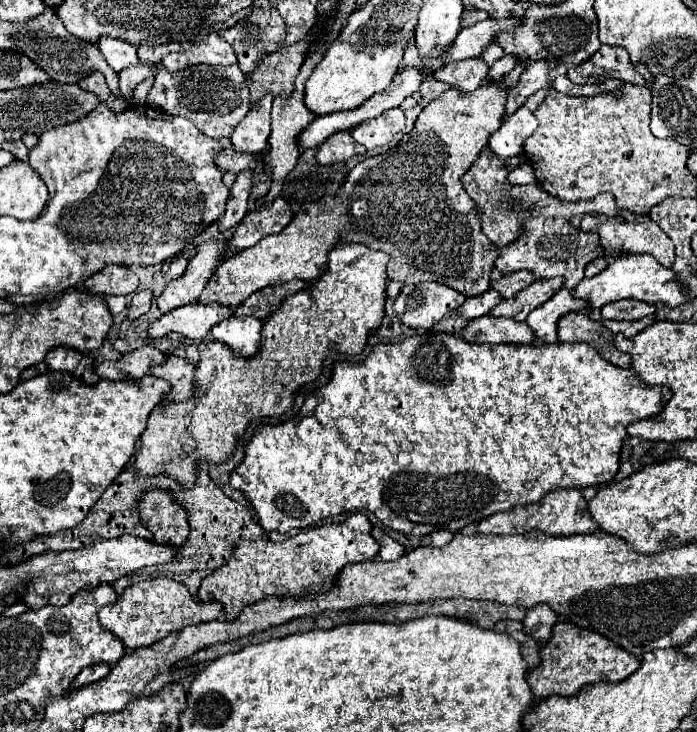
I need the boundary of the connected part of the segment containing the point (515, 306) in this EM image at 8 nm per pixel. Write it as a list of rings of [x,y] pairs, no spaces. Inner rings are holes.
[[[563,278],[535,280],[531,286],[527,286],[523,292],[517,292],[513,298],[501,300],[491,310],[491,314],[493,316],[503,316],[503,318],[513,318],[517,322],[525,322],[527,316],[535,308],[539,308],[549,298],[553,298],[561,288],[563,288]]]

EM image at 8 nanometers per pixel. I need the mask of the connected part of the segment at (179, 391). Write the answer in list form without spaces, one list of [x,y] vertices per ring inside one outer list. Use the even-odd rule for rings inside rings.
[[[167,356],[163,364],[151,366],[151,374],[165,378],[171,384],[171,390],[167,392],[167,402],[179,402],[193,396],[193,384],[195,384],[195,366],[181,356]]]

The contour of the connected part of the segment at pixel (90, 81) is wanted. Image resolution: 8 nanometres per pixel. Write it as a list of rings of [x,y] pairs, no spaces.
[[[91,72],[87,78],[83,78],[83,82],[79,82],[81,88],[97,94],[101,98],[101,102],[105,102],[105,98],[111,94],[109,88],[107,88],[107,82],[105,82],[105,76],[101,72]]]

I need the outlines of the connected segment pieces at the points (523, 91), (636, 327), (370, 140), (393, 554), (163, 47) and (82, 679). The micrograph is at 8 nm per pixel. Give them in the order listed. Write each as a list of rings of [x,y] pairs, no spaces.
[[[537,60],[527,66],[527,70],[519,78],[519,84],[511,90],[503,88],[503,80],[483,82],[473,92],[461,92],[457,86],[451,86],[437,100],[433,100],[423,108],[423,112],[415,120],[415,128],[409,134],[405,134],[395,148],[391,148],[385,154],[371,156],[359,162],[349,172],[343,188],[339,188],[335,196],[325,196],[315,204],[305,204],[285,226],[283,232],[265,236],[255,246],[225,258],[219,264],[217,272],[205,284],[199,302],[239,306],[245,298],[265,288],[267,284],[283,284],[289,280],[313,282],[315,278],[319,278],[321,268],[325,268],[327,252],[335,246],[337,240],[361,242],[373,250],[387,252],[391,256],[387,268],[391,280],[401,280],[405,284],[419,284],[425,280],[433,280],[447,284],[465,296],[483,294],[491,286],[489,272],[493,270],[499,250],[483,234],[475,204],[473,200],[469,200],[469,194],[463,190],[461,176],[479,158],[481,148],[487,144],[489,136],[495,130],[499,130],[503,118],[515,112],[519,106],[523,106],[525,100],[531,94],[535,94],[539,88],[545,88],[549,84],[549,72],[551,72],[549,62]]]
[[[645,316],[645,318],[641,318],[641,320],[623,320],[623,322],[617,322],[617,320],[603,320],[603,322],[605,322],[605,326],[607,326],[613,334],[621,332],[623,336],[633,338],[635,334],[639,334],[641,330],[645,330],[647,326],[653,324],[653,322],[655,322],[655,316]]]
[[[391,108],[377,116],[375,120],[367,120],[351,130],[351,136],[363,144],[367,150],[377,146],[385,146],[397,132],[405,128],[405,114],[401,108]]]
[[[373,528],[373,538],[381,544],[381,548],[379,548],[381,560],[397,560],[405,554],[405,546],[399,544],[397,540],[393,540],[391,536],[387,536],[381,528]]]
[[[191,42],[189,44],[155,44],[155,46],[139,44],[137,54],[139,54],[141,62],[157,62],[159,64],[167,52],[183,52],[187,48],[191,48]]]
[[[95,664],[95,666],[87,666],[79,676],[77,680],[73,680],[71,684],[71,690],[77,690],[77,688],[83,688],[83,686],[89,686],[89,684],[95,684],[99,680],[103,680],[107,674],[109,674],[109,666],[107,664]]]

